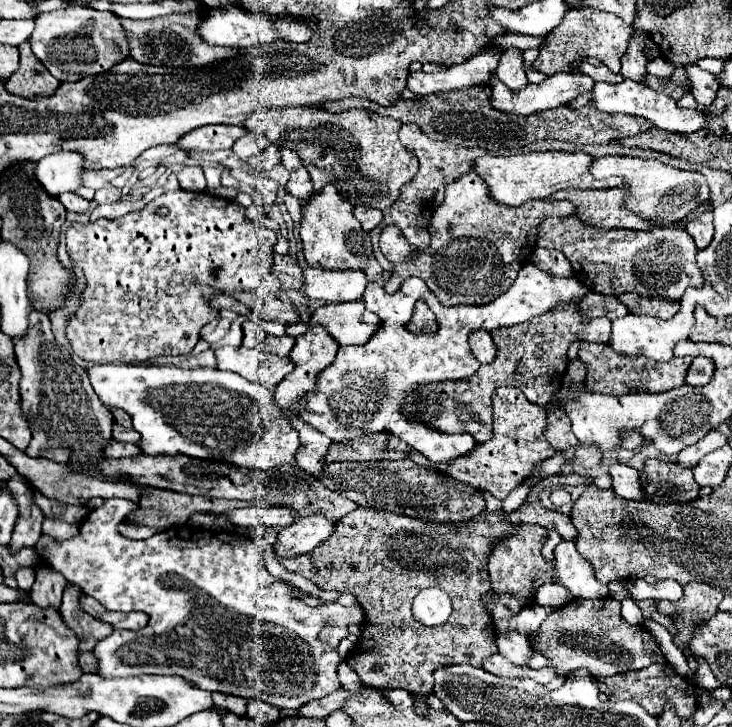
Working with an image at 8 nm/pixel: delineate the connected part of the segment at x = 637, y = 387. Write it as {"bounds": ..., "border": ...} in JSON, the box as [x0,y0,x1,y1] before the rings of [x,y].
{"bounds":[579,341,691,395],"border":[[[583,341],[579,347],[579,359],[587,367],[585,389],[603,395],[627,395],[631,391],[641,393],[665,393],[669,389],[681,387],[685,383],[687,369],[691,365],[691,357],[673,357],[671,361],[653,361],[647,357],[627,357],[613,351],[603,343],[587,343]]]}

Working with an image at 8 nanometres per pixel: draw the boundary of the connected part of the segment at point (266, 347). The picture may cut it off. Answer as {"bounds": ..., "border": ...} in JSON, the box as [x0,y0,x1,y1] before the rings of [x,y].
{"bounds":[259,335,295,355],"border":[[[267,335],[267,339],[259,345],[259,349],[263,353],[275,353],[275,355],[289,355],[291,353],[291,347],[293,347],[295,339],[285,335],[285,337],[271,337]]]}

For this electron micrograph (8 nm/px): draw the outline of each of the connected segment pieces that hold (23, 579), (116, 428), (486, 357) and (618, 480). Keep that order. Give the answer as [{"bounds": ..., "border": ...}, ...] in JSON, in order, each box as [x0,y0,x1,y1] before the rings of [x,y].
[{"bounds":[15,567,35,591],"border":[[[23,567],[23,569],[19,569],[19,571],[15,573],[15,579],[17,579],[17,585],[19,585],[21,589],[29,591],[31,585],[33,585],[33,581],[35,581],[35,571],[33,571],[33,567]]]},{"bounds":[113,423,139,443],"border":[[[113,423],[113,437],[117,441],[123,441],[123,443],[137,443],[139,441],[139,435],[135,435],[133,429],[125,429],[125,427],[117,425],[117,423]]]},{"bounds":[469,331,495,363],"border":[[[475,331],[469,337],[469,347],[471,347],[473,355],[481,363],[493,363],[493,359],[495,359],[495,343],[493,343],[493,339],[491,339],[491,335],[487,331]]]},{"bounds":[609,463,643,501],"border":[[[613,463],[609,469],[611,481],[613,481],[613,491],[623,497],[623,499],[637,499],[643,501],[643,487],[639,487],[639,471],[623,465],[623,463]]]}]

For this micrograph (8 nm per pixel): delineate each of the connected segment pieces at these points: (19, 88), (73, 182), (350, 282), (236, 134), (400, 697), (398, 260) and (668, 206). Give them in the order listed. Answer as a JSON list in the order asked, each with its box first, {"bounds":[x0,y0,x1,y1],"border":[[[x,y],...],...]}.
[{"bounds":[5,43,61,99],"border":[[[21,43],[19,53],[21,53],[19,71],[15,75],[11,75],[11,79],[5,81],[5,89],[11,95],[21,95],[27,99],[53,95],[57,91],[57,87],[61,85],[61,81],[57,81],[45,69],[45,65],[33,55],[29,43]]]},{"bounds":[33,153,83,197],"border":[[[75,153],[49,155],[37,163],[33,175],[47,195],[59,197],[61,193],[75,191],[75,187],[81,185],[83,157]]]},{"bounds":[301,267,367,301],"border":[[[305,267],[301,291],[309,299],[321,301],[357,301],[361,299],[361,287],[367,283],[367,275],[361,271],[323,271]]]},{"bounds":[175,125,247,153],"border":[[[207,125],[207,127],[197,127],[195,131],[189,131],[175,145],[187,153],[231,149],[231,145],[245,133],[247,129],[237,125]]]},{"bounds":[381,689,413,711],"border":[[[391,689],[391,691],[381,691],[383,697],[393,703],[395,709],[403,711],[403,709],[409,709],[413,705],[413,699],[411,699],[411,693],[409,691],[403,691],[403,689]]]},{"bounds":[379,171,575,307],"border":[[[469,171],[447,185],[445,201],[429,223],[431,243],[427,249],[417,251],[393,225],[381,231],[379,247],[393,263],[389,291],[397,291],[407,277],[421,277],[439,303],[447,307],[487,305],[513,285],[519,269],[535,251],[539,223],[553,215],[569,217],[573,211],[575,205],[567,201],[527,201],[519,207],[497,207],[487,199],[487,185],[475,171]]]},{"bounds":[591,157,709,227],"border":[[[601,157],[595,159],[591,165],[591,173],[599,177],[613,177],[619,175],[623,179],[623,187],[629,189],[625,197],[625,209],[633,215],[659,225],[671,227],[687,219],[691,211],[707,201],[709,187],[701,173],[697,171],[679,171],[669,165],[663,165],[653,159],[639,159],[639,157]]]}]

